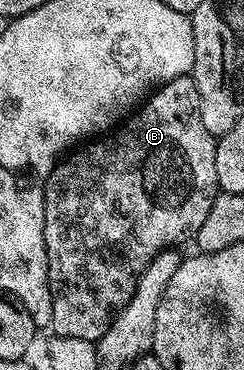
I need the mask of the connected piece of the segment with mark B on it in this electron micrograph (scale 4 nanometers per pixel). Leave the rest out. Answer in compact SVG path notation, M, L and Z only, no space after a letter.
M194 77L174 78L166 82L164 86L158 87L118 129L100 137L98 141L91 140L86 144L80 145L78 149L68 153L56 165L53 173L47 175L42 191L43 199L45 200L47 275L49 276L49 288L53 296L53 320L49 330L54 337L64 338L65 336L71 336L76 340L89 340L90 342L98 343L99 338L105 336L105 332L109 332L113 320L123 311L125 304L129 304L129 300L137 288L139 274L145 272L148 264L162 250L178 247L180 245L178 242L182 238L190 239L198 232L201 228L201 223L205 220L205 216L209 216L209 208L213 208L213 200L216 194L220 193L219 181L217 180L217 156L215 155L216 141L216 135L211 134L209 128L205 128L205 120L201 120L201 100L199 99Z

